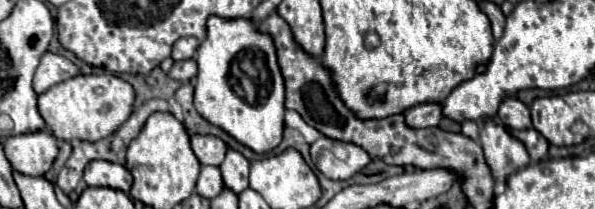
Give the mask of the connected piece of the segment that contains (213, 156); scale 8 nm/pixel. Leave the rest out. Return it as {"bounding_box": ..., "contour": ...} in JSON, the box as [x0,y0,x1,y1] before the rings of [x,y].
{"bounding_box":[191,135,227,165],"contour":[[[191,135],[191,149],[201,165],[221,165],[227,147],[213,135]]]}

